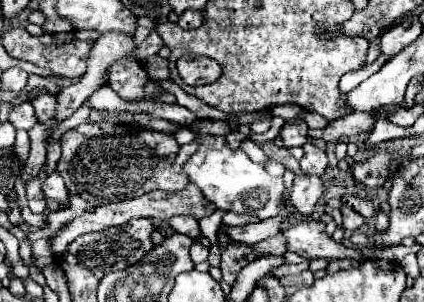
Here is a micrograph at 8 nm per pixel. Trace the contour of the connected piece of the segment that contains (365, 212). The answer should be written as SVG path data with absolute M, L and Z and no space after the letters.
M343 197L343 205L355 209L359 215L365 219L371 219L375 215L375 205L371 199L361 199L361 197Z

